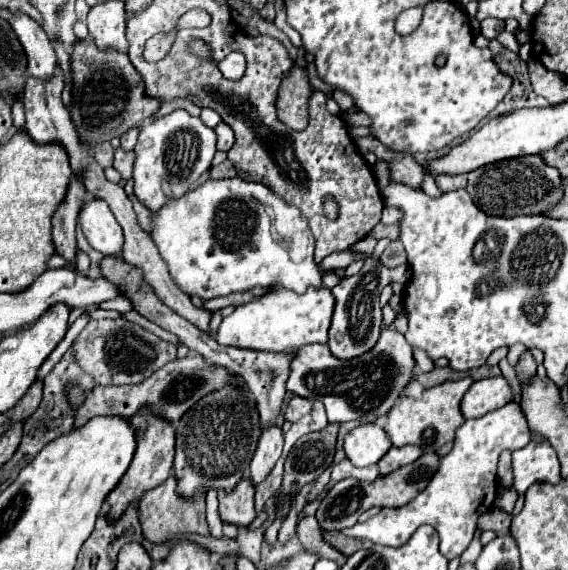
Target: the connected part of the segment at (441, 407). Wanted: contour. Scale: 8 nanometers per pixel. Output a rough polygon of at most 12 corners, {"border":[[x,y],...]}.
{"border":[[462,378],[404,396],[388,412],[392,446],[436,452],[464,424]]}

